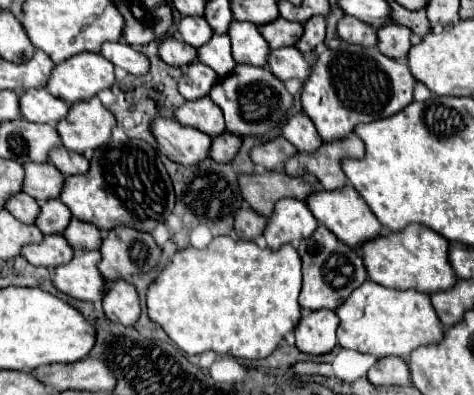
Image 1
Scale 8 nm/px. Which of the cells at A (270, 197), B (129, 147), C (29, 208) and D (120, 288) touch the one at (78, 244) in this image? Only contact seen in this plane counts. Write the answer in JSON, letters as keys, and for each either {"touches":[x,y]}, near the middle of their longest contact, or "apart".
{"A":"apart","B":{"touches":[88,223]},"C":"apart","D":"apart"}

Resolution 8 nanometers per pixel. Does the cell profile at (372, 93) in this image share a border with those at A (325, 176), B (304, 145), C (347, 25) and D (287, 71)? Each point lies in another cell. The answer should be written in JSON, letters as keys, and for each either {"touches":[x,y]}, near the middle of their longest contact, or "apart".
{"A":{"touches":[339,137]},"B":{"touches":[314,126]},"C":{"touches":[359,43]},"D":{"touches":[307,75]}}

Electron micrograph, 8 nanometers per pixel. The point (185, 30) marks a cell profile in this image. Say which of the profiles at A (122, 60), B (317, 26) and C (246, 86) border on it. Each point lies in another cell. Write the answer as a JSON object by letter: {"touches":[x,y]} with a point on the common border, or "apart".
{"A":"apart","B":"apart","C":"apart"}

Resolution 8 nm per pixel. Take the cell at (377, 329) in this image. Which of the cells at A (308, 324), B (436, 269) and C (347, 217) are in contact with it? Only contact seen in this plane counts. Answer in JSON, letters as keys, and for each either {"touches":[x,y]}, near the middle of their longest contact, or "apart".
{"A":{"touches":[337,327]},"B":{"touches":[397,288]},"C":"apart"}

